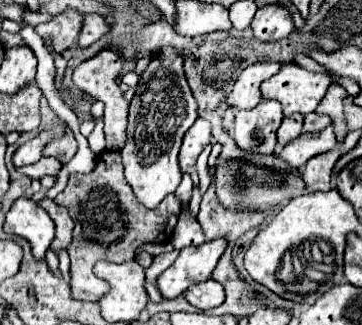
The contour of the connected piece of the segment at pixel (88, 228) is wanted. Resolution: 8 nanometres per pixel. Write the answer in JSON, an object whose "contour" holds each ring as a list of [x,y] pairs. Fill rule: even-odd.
{"contour":[[[103,151],[97,157],[97,165],[91,173],[71,173],[67,187],[55,197],[55,201],[69,209],[75,221],[73,241],[67,247],[71,257],[71,291],[75,299],[97,301],[109,291],[109,283],[93,273],[97,261],[125,263],[135,257],[135,249],[151,241],[169,241],[171,231],[181,213],[181,201],[175,193],[167,195],[155,209],[143,207],[131,191],[125,175],[119,151]]]}

